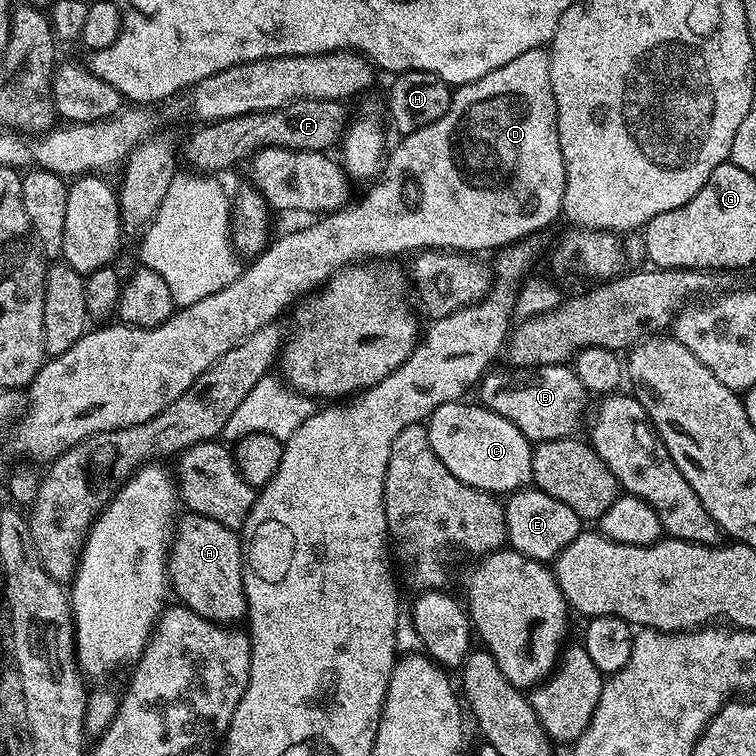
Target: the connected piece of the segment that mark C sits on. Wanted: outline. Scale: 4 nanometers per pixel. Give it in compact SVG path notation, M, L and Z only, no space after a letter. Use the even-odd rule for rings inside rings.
M455 400L443 404L428 417L426 427L430 438L430 450L438 454L438 462L442 462L442 466L446 466L446 470L450 470L450 474L454 474L458 482L466 482L466 486L474 486L483 492L511 494L520 488L529 487L532 484L533 441L527 440L522 430L518 430L514 422L502 418L502 414L494 414L479 402L468 403Z

